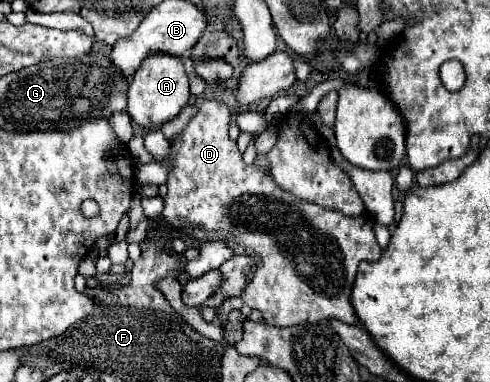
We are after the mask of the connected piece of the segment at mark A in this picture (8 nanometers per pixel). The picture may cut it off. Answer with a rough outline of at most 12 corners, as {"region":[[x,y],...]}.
{"region":[[147,58],[127,112],[155,130],[189,104],[181,58]]}

